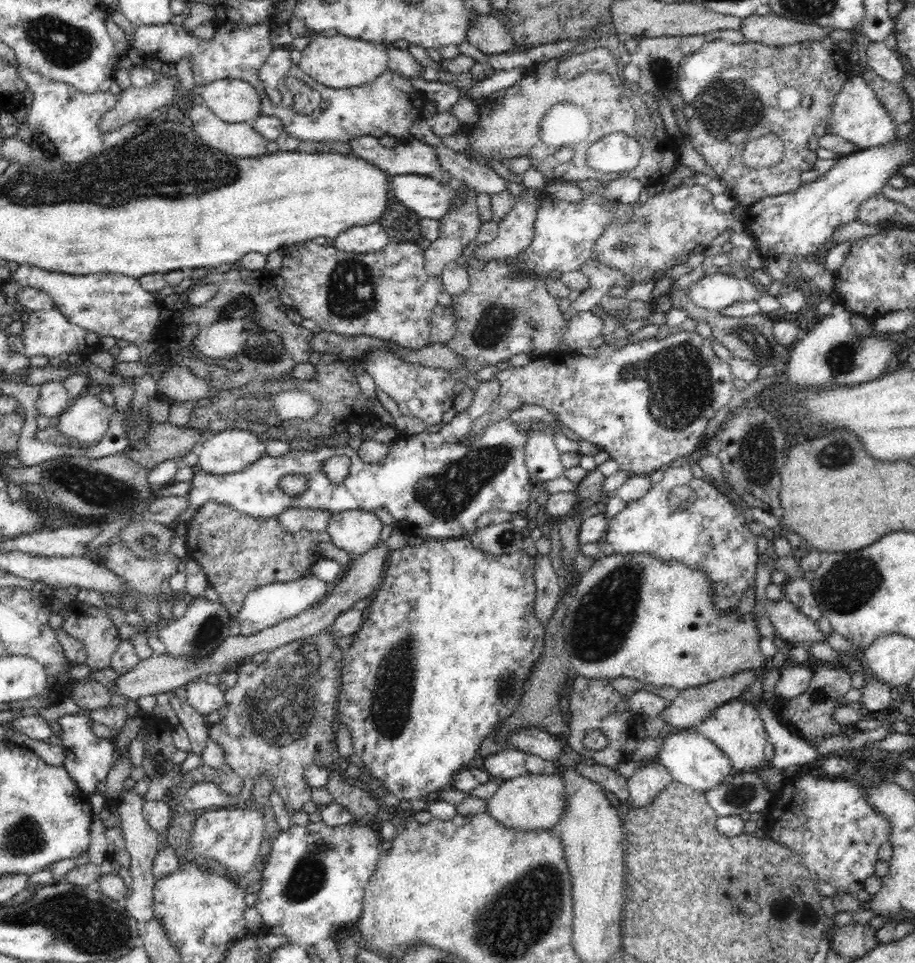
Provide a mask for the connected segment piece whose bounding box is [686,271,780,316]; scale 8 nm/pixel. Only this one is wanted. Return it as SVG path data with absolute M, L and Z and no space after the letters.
M726 271L711 275L704 275L686 289L687 296L696 306L721 311L734 303L756 302L762 314L780 310L778 297L766 292L766 287L760 285L750 275L745 279L738 279Z

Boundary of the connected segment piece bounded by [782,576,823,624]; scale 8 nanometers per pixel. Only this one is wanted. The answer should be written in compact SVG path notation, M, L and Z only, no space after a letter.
M803 576L794 579L787 577L782 590L785 598L798 608L802 615L810 617L810 620L816 624L819 623L823 615L814 598L810 581L804 579Z

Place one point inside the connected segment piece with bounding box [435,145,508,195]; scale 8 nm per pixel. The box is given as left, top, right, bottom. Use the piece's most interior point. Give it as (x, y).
(480, 177)

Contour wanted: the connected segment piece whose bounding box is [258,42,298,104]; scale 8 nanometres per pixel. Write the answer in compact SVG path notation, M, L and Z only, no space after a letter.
M298 42L284 48L275 47L270 56L264 61L258 73L259 82L261 82L265 93L269 96L273 104L280 104L282 95L276 86L282 80L282 76L288 75L290 66L292 66L290 52L297 46Z

